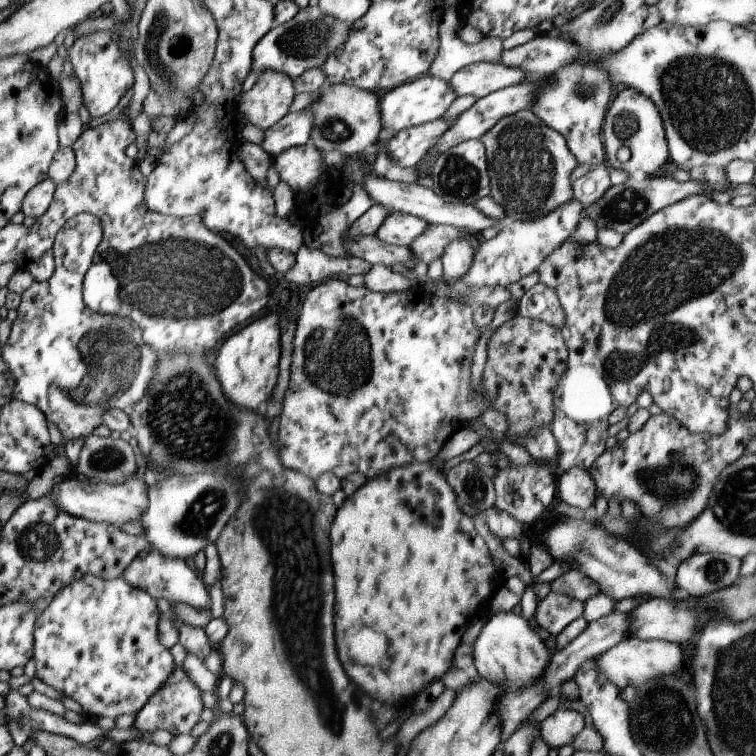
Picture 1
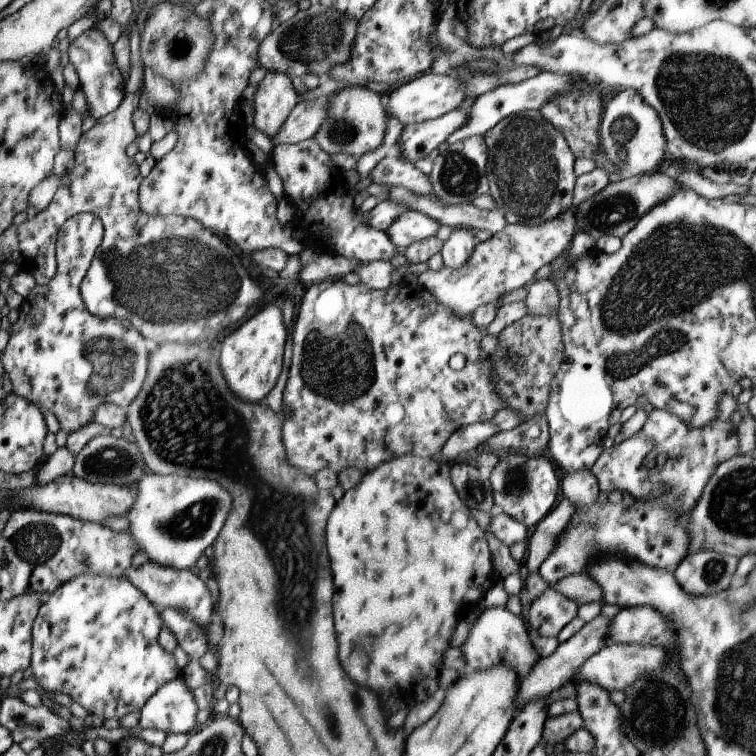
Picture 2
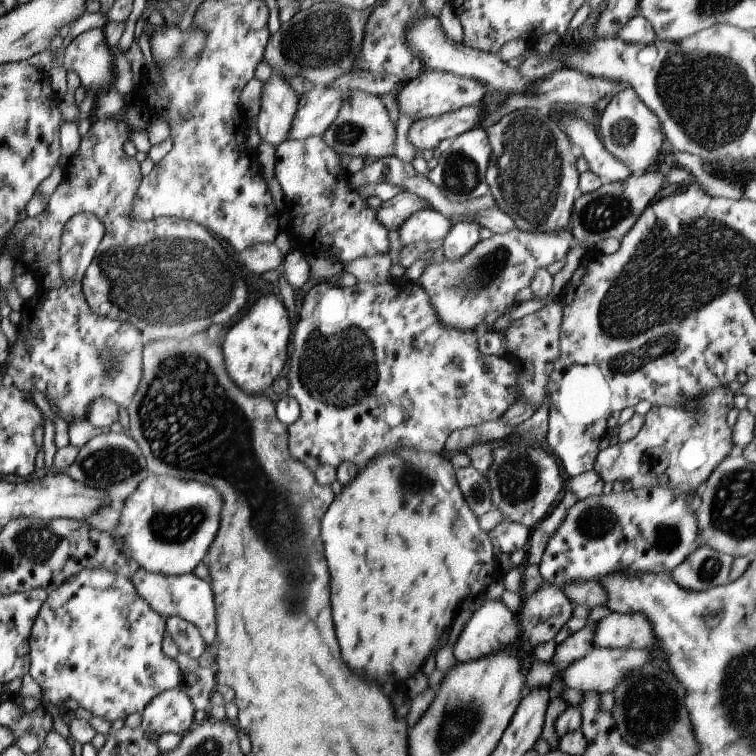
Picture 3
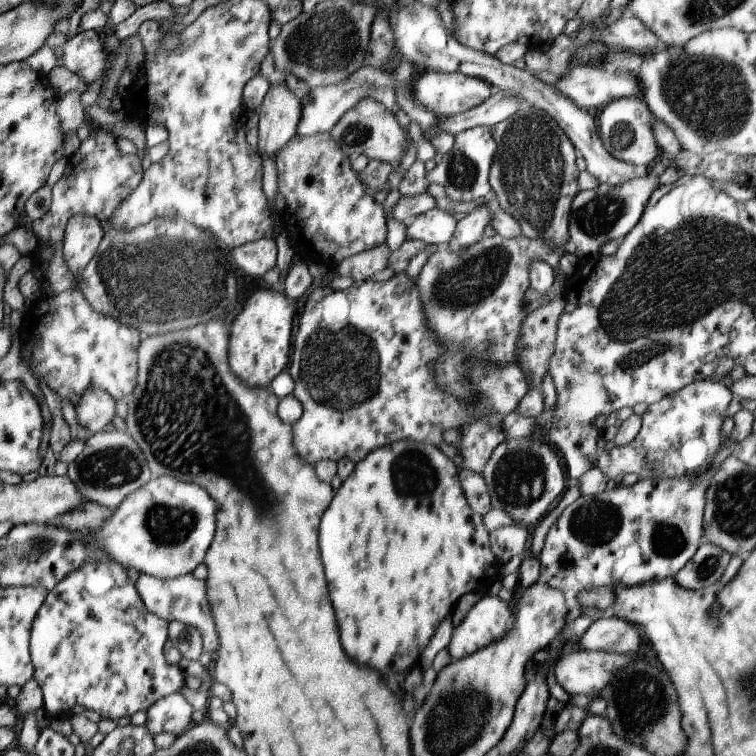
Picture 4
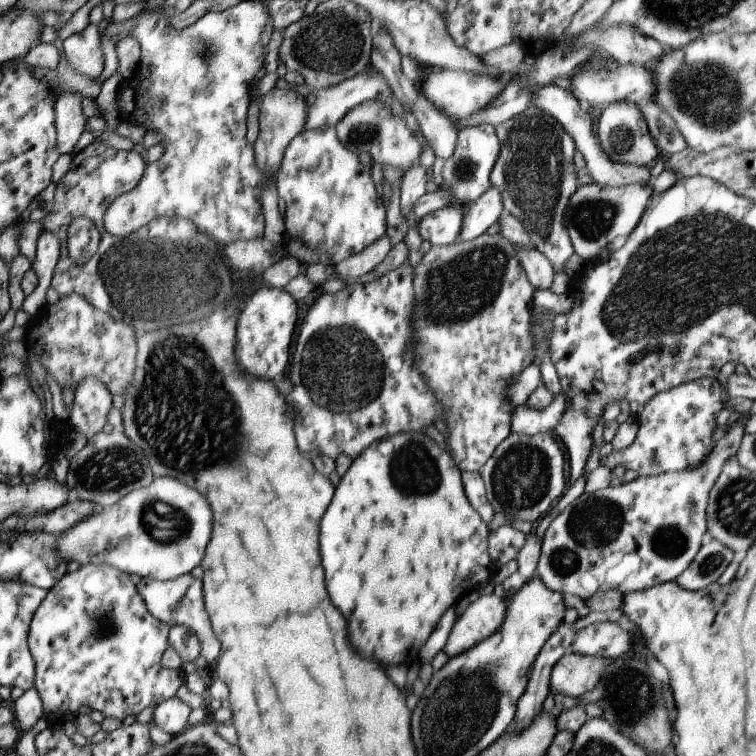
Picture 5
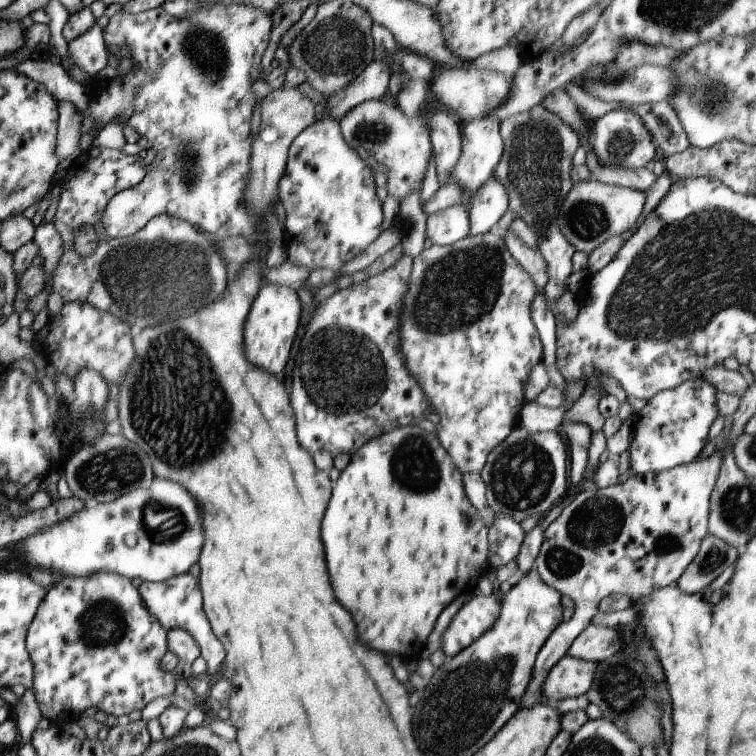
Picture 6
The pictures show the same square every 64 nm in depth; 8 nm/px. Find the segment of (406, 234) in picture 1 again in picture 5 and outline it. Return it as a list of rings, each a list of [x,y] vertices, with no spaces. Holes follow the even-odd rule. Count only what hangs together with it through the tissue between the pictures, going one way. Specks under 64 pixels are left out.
[[[449,204],[441,210],[435,210],[423,216],[417,224],[419,236],[433,246],[449,246],[457,240],[465,208],[459,204]]]

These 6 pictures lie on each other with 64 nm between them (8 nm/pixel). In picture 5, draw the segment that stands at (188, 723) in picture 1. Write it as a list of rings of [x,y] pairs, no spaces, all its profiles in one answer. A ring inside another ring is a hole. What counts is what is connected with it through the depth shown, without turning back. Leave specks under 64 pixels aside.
[[[171,696],[169,700],[155,706],[149,724],[155,724],[157,728],[161,728],[163,732],[167,732],[171,736],[177,736],[187,728],[189,712],[191,712],[191,708],[187,704],[183,704],[175,696]]]

